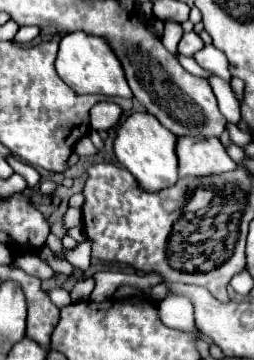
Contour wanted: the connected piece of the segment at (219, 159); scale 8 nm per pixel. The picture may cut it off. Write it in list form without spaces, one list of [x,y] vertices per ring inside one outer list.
[[[178,137],[176,139],[178,155],[178,175],[212,175],[232,171],[236,163],[228,157],[224,145],[218,137]]]

